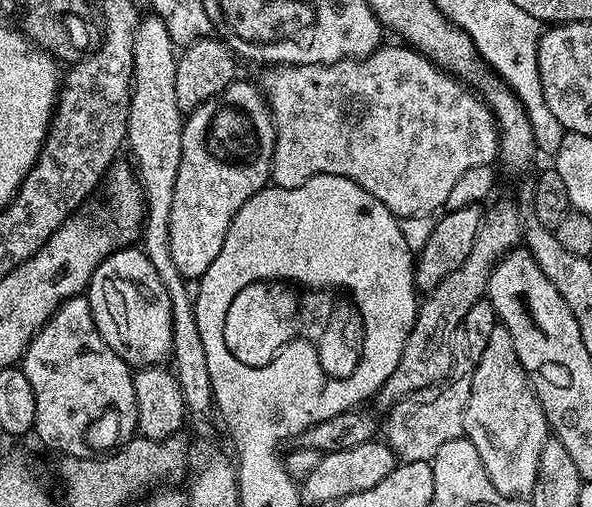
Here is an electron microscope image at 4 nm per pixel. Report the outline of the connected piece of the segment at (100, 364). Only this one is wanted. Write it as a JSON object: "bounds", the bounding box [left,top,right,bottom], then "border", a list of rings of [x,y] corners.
{"bounds":[20,294,138,456],"border":[[[79,294],[68,298],[50,315],[50,321],[42,325],[23,354],[20,367],[22,373],[32,385],[32,394],[36,394],[36,418],[34,432],[50,448],[55,448],[62,456],[88,456],[92,449],[86,441],[90,427],[101,418],[102,412],[114,408],[114,424],[118,427],[118,440],[125,442],[135,435],[138,426],[138,407],[134,389],[134,372],[104,342],[98,333],[94,315],[90,309],[89,299]]]}

